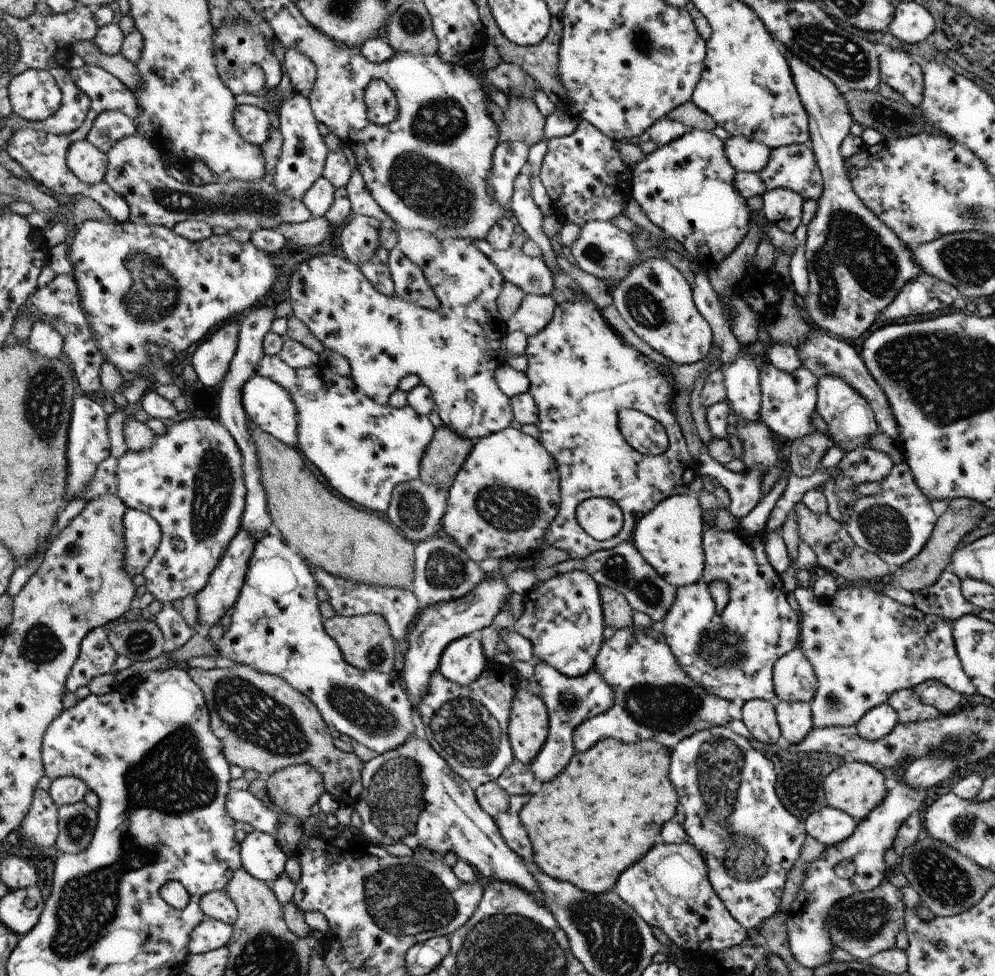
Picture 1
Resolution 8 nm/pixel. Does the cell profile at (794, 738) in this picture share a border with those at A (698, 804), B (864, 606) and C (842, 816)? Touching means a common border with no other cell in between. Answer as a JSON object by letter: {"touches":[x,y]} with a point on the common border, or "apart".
{"A":"apart","B":{"touches":[811,714]},"C":"apart"}

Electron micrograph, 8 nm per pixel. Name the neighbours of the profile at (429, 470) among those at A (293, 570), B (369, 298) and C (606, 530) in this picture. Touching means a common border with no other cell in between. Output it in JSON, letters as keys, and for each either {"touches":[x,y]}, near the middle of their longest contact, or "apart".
{"A":"apart","B":{"touches":[459,435]},"C":"apart"}

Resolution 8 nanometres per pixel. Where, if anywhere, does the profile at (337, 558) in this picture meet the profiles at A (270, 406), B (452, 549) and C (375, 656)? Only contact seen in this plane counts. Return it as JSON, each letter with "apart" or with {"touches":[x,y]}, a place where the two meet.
{"A":{"touches":[266,431]},"B":{"touches":[415,566]},"C":"apart"}

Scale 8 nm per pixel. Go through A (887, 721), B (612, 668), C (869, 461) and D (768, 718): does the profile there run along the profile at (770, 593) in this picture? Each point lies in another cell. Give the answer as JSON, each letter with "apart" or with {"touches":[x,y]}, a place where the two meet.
{"A":"apart","B":{"touches":[685,671]},"C":{"touches":[832,478]},"D":{"touches":[760,698]}}

